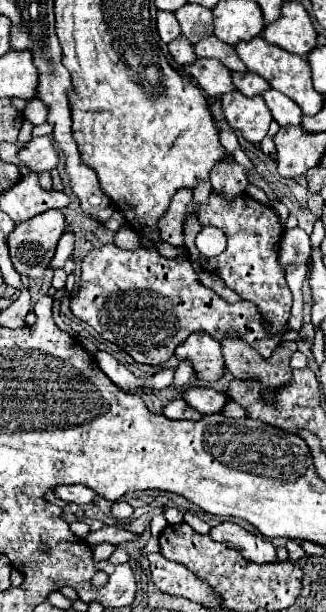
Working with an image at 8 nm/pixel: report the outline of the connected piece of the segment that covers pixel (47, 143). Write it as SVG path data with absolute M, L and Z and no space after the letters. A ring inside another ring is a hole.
M51 136L33 138L23 150L19 150L19 158L27 168L31 168L35 172L53 170L59 166L59 154L53 146Z

